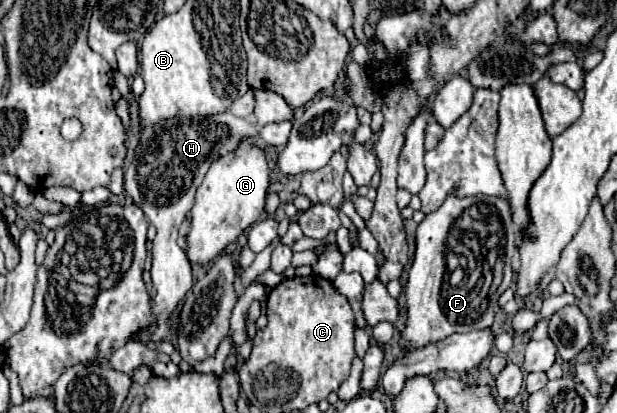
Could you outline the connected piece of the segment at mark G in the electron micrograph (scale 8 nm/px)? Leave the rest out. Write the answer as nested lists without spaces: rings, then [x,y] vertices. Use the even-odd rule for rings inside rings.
[[[248,139],[234,153],[214,161],[196,191],[196,203],[190,211],[190,231],[186,235],[186,257],[190,265],[206,265],[234,243],[252,223],[260,219],[268,195],[268,163],[264,153]]]

